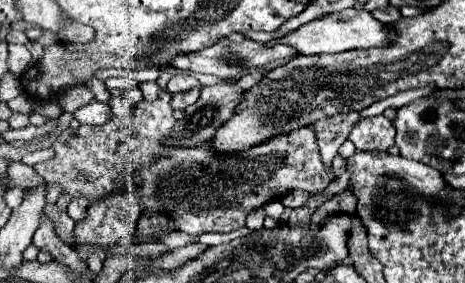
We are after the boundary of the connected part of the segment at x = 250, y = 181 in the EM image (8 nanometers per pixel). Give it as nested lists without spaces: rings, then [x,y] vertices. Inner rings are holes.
[[[144,82],[140,90],[144,100],[134,108],[132,116],[112,116],[102,126],[62,130],[54,142],[56,156],[36,164],[34,170],[46,182],[60,182],[62,190],[72,198],[88,196],[90,202],[110,194],[118,180],[132,184],[136,178],[142,186],[142,212],[164,210],[176,218],[176,230],[186,234],[238,230],[252,210],[262,208],[270,200],[278,200],[292,190],[318,194],[334,180],[334,172],[322,166],[316,132],[308,126],[292,134],[280,134],[280,138],[272,138],[252,150],[244,150],[244,154],[232,154],[228,158],[216,158],[208,142],[164,154],[162,144],[168,140],[170,128],[176,122],[170,106],[172,96],[156,82]]]

